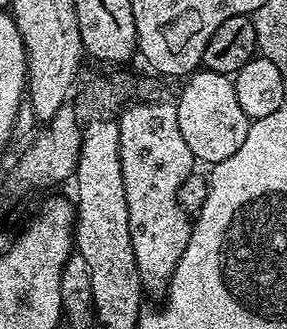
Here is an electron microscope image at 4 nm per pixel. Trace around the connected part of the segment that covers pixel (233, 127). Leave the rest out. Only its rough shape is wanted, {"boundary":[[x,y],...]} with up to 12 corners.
{"boundary":[[200,68],[175,104],[197,163],[234,156],[250,119],[229,75]]}

